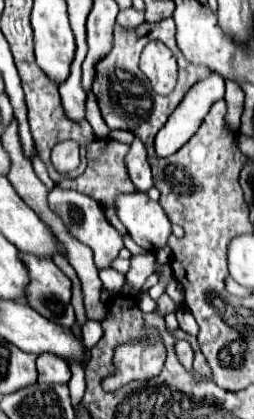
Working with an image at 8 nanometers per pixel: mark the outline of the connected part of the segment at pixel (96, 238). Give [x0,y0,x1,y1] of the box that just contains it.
[49,187,123,269]

